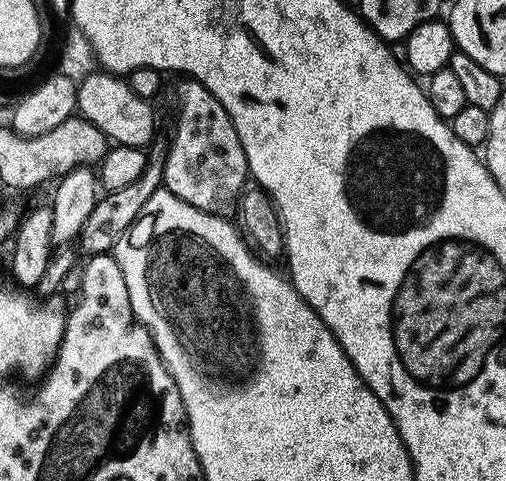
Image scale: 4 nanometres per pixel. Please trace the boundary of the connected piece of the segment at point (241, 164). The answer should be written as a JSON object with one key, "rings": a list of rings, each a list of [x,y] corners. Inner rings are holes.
{"rings":[[[193,79],[185,83],[187,85],[182,89],[182,110],[178,113],[178,126],[172,134],[164,167],[164,187],[200,211],[217,217],[233,218],[247,188],[250,172],[240,135],[236,135],[236,127],[228,111],[220,107],[220,99],[216,99],[208,87]]]}

